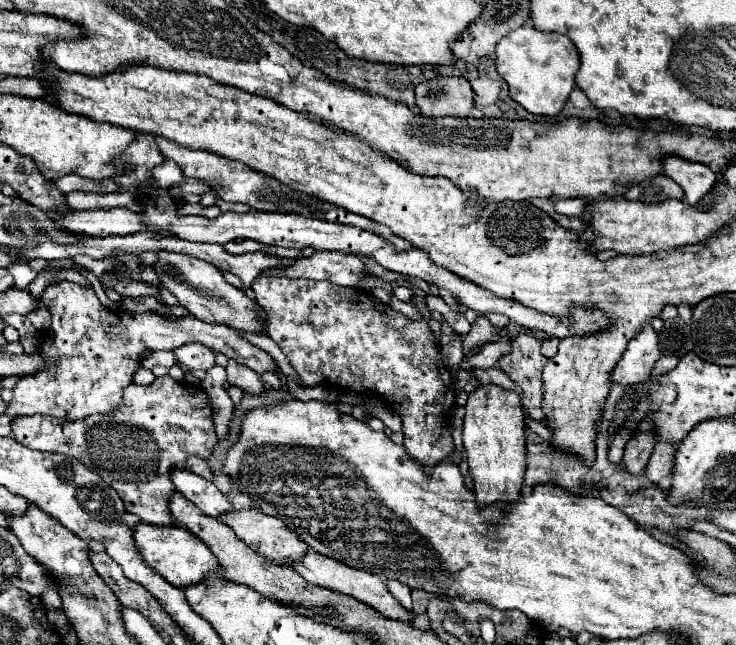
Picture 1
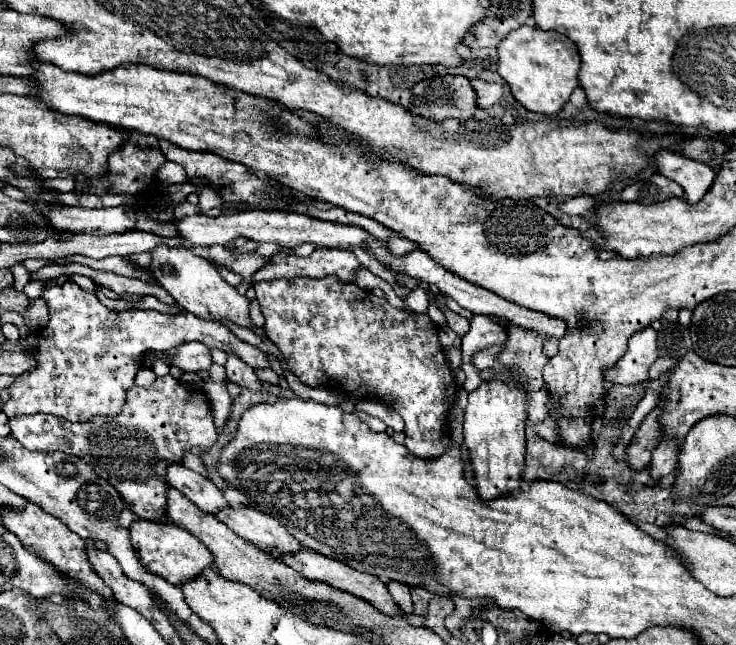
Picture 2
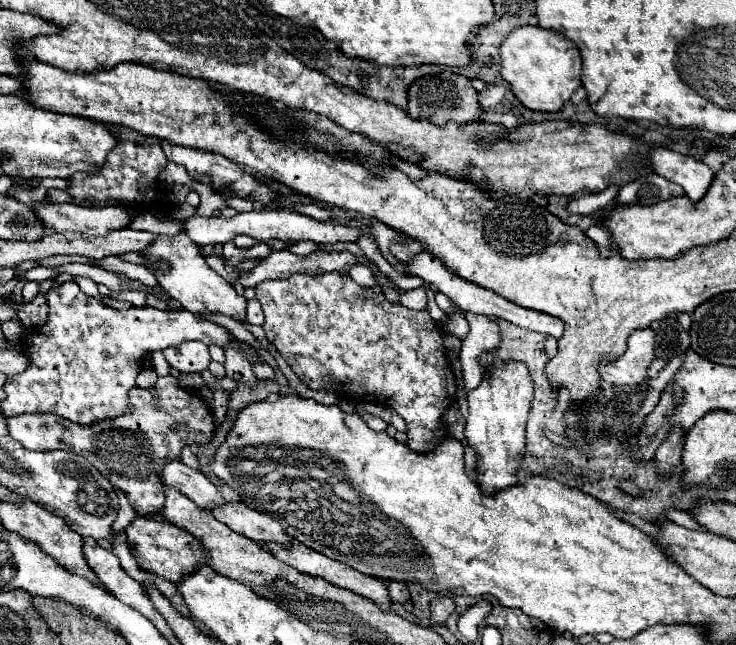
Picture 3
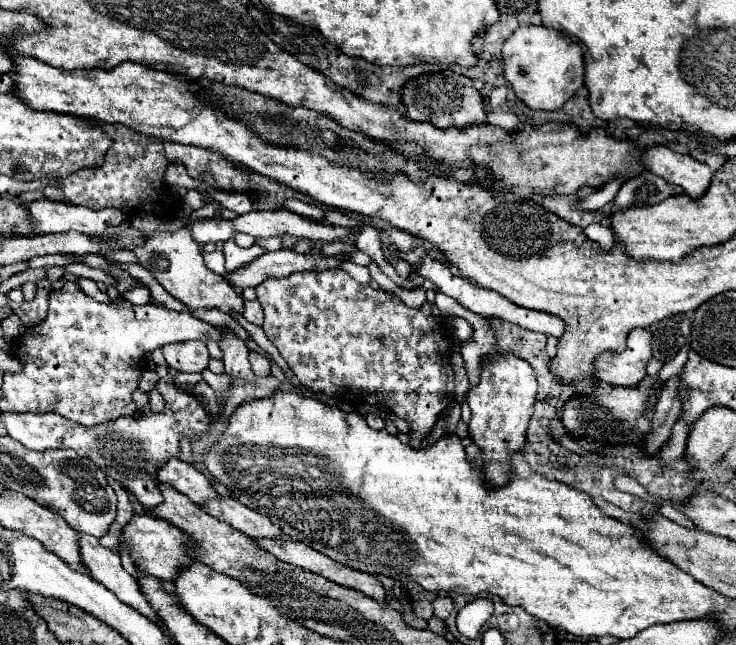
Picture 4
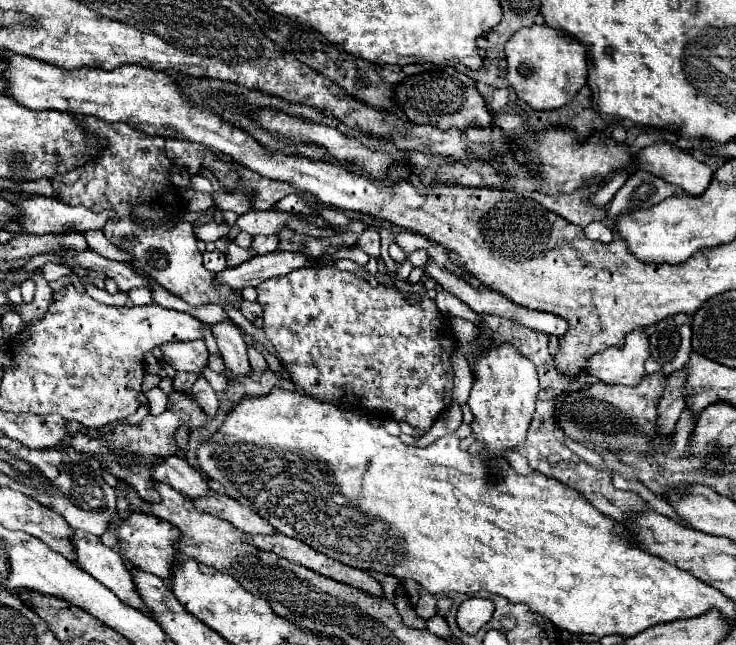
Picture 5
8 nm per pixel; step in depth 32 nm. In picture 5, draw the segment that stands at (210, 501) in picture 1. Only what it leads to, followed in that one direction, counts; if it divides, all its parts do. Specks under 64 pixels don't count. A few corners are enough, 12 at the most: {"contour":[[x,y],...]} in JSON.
{"contour":[[178,456],[160,458],[152,478],[190,500],[214,494]]}

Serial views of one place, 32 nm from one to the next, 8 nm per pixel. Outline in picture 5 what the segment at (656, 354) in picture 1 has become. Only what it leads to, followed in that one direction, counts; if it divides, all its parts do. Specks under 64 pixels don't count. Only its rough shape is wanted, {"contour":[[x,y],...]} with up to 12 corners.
{"contour":[[642,330],[624,348],[594,354],[588,374],[622,386],[646,376],[650,340]]}

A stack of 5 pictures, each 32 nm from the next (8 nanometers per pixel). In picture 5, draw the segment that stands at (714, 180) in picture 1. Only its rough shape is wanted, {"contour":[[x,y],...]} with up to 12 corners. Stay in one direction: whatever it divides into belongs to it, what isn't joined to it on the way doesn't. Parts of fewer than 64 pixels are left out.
{"contour":[[668,144],[642,148],[636,166],[700,196],[710,166]]}

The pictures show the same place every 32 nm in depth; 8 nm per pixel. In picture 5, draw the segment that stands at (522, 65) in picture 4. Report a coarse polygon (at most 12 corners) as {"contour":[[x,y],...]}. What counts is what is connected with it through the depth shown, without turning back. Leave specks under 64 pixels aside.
{"contour":[[546,24],[504,46],[506,80],[534,110],[586,84],[586,46]]}

